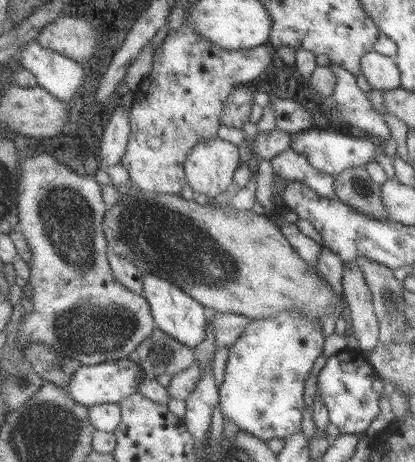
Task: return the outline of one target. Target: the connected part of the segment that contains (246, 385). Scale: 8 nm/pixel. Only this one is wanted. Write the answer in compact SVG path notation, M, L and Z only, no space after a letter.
M297 311L250 321L237 341L227 348L225 374L218 386L218 405L224 420L231 421L237 431L253 434L265 442L285 440L299 433L304 411L303 383L324 343L320 322L309 321Z

